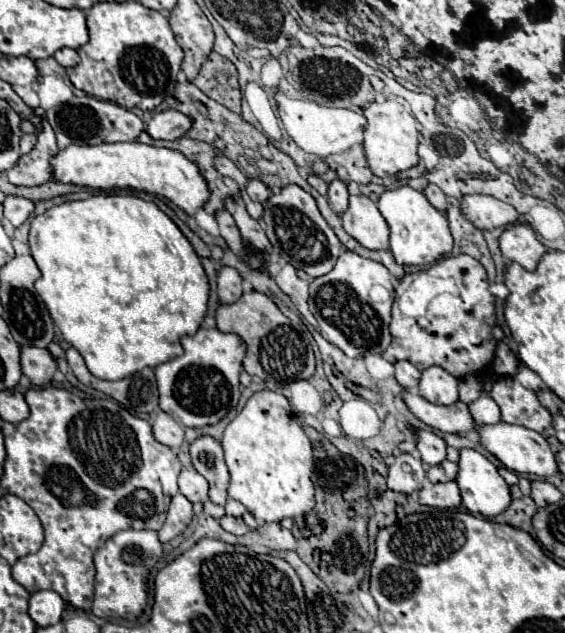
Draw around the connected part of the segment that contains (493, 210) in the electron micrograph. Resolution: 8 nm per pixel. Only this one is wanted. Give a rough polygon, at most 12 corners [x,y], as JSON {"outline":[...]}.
{"outline":[[465,196],[461,212],[481,230],[509,226],[521,214],[493,196]]}

